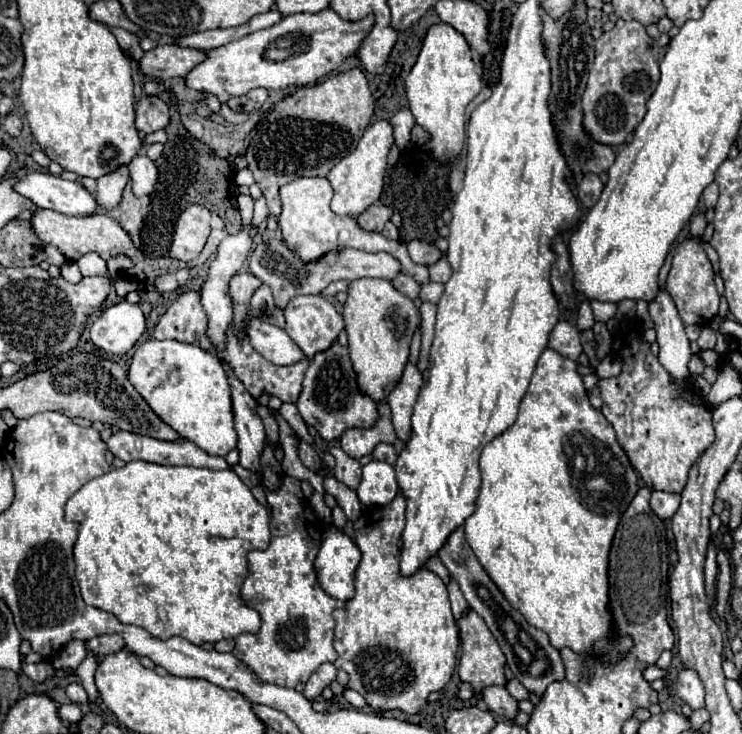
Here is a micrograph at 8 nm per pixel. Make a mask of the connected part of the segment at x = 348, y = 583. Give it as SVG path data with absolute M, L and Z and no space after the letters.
M330 529L324 535L322 547L314 561L318 581L330 597L350 601L354 597L354 571L362 559L360 549L354 541L338 529Z

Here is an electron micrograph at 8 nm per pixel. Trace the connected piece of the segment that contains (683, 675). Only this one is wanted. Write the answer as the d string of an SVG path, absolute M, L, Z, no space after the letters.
M686 667L686 669L682 669L678 673L676 693L692 709L704 707L704 687L702 687L702 679L698 679L698 673L694 669L688 669Z

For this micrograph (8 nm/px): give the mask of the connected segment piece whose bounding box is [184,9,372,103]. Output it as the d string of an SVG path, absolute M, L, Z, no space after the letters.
M324 9L320 13L296 13L284 17L282 23L276 23L274 27L256 31L254 35L246 35L226 47L216 47L206 53L206 59L198 63L198 67L190 69L184 83L202 95L216 95L220 103L228 103L232 97L242 97L256 87L304 87L334 71L346 57L354 55L370 29L372 15L350 23L340 19L332 9Z

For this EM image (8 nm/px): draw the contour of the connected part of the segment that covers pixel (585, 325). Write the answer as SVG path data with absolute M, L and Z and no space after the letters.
M584 301L578 309L578 319L576 319L576 327L580 331L592 329L594 327L594 319L592 319L592 309L590 309L590 301Z

